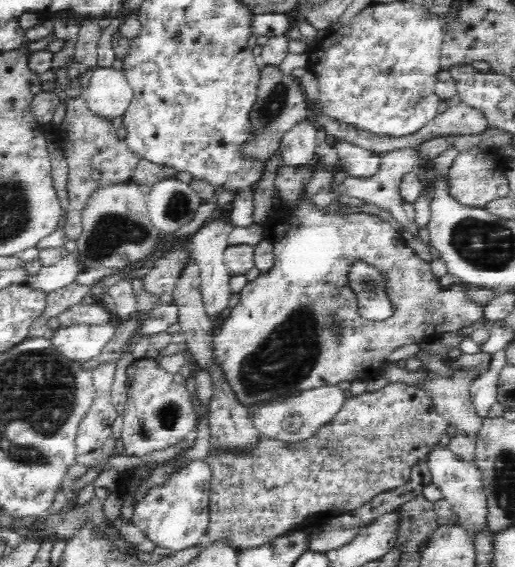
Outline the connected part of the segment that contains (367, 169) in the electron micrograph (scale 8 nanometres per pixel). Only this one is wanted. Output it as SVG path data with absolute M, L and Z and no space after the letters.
M337 141L333 147L338 153L341 169L350 176L368 179L380 173L381 154L368 151L347 141Z

